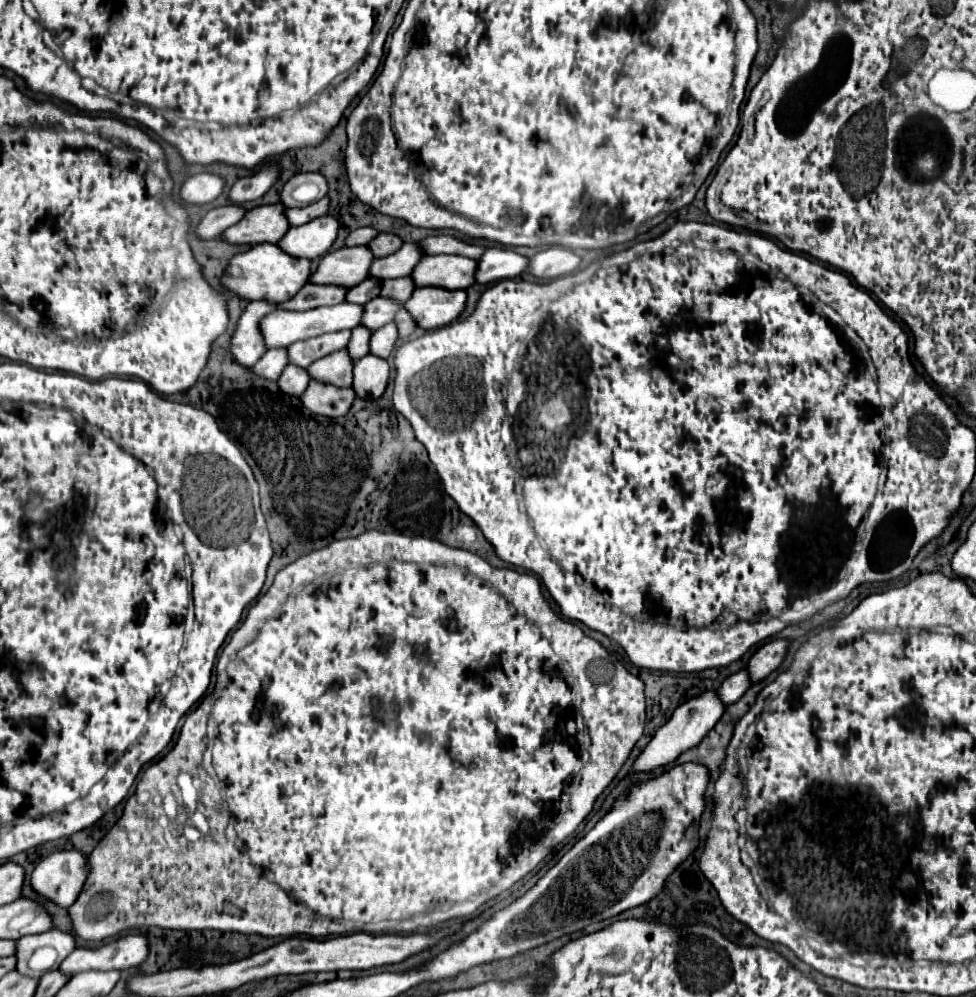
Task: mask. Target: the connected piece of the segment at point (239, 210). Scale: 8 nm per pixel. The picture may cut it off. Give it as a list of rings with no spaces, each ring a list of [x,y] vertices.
[[[226,204],[226,206],[218,206],[218,208],[212,208],[204,218],[202,222],[198,224],[196,232],[200,238],[208,240],[208,238],[216,238],[220,236],[226,228],[234,226],[236,222],[240,222],[244,218],[246,210],[238,204]]]

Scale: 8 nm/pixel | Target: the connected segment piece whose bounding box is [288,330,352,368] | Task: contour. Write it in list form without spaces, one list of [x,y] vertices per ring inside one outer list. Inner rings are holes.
[[[340,330],[340,332],[330,332],[330,334],[316,336],[316,338],[308,338],[302,342],[294,342],[292,346],[288,346],[290,362],[302,368],[308,368],[314,360],[324,358],[340,348],[346,348],[350,334],[352,334],[350,330]]]

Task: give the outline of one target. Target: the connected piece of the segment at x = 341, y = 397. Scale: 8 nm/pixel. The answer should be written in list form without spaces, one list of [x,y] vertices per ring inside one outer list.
[[[312,380],[308,390],[300,396],[300,400],[304,402],[308,410],[320,416],[338,418],[338,416],[344,416],[352,408],[356,400],[356,392],[352,388],[338,388],[326,382]]]

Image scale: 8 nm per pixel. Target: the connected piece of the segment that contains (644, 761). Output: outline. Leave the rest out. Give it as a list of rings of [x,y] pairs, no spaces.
[[[708,690],[696,698],[686,700],[684,704],[680,704],[674,710],[674,716],[654,734],[654,738],[650,740],[650,744],[646,746],[646,750],[638,756],[638,760],[634,762],[632,770],[636,772],[646,772],[646,770],[654,770],[658,766],[666,766],[670,762],[674,762],[684,750],[696,746],[696,742],[700,742],[700,738],[704,734],[708,734],[708,730],[714,728],[714,724],[722,718],[726,710],[726,704],[720,700],[720,696],[716,694],[716,690]]]

